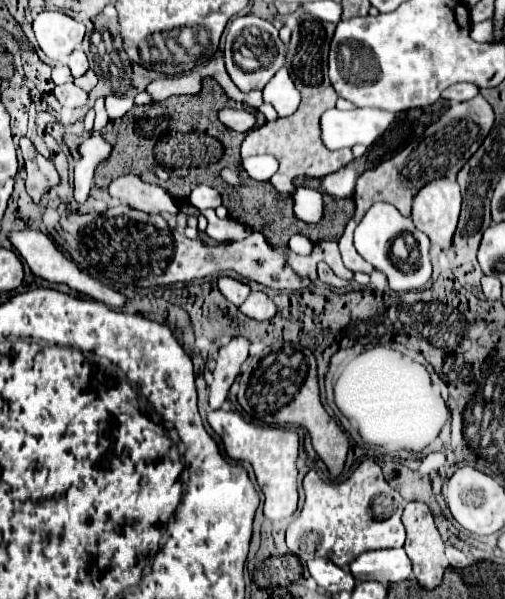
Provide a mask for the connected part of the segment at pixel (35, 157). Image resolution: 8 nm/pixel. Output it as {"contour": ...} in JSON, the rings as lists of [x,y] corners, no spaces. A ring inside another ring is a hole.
{"contour":[[[28,138],[20,140],[20,148],[22,148],[22,156],[24,156],[24,168],[28,172],[26,190],[34,202],[40,202],[40,198],[44,196],[44,192],[48,188],[60,184],[60,176],[52,164],[52,160],[46,160],[42,154],[38,154]]]}

